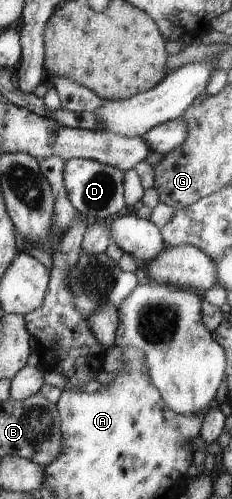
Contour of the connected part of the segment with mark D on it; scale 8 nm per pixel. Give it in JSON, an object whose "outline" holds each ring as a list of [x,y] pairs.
{"outline":[[[72,158],[64,164],[63,182],[70,203],[79,211],[79,215],[89,221],[98,221],[114,217],[124,209],[123,177],[125,172],[116,167],[97,161]]]}

